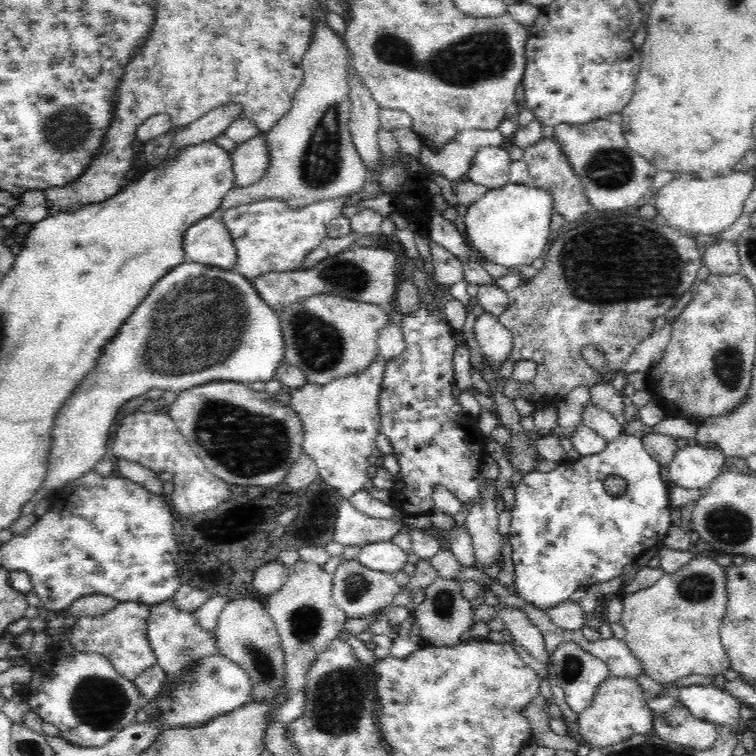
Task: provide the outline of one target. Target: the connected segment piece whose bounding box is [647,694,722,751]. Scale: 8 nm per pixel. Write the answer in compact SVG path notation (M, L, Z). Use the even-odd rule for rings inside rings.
M673 694L648 697L652 709L653 733L670 742L697 751L714 746L722 728L696 718L686 705Z

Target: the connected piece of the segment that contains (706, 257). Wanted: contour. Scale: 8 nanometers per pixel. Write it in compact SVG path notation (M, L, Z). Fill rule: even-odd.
M719 241L714 245L709 246L705 249L702 255L702 262L705 264L709 270L710 274L715 275L730 275L740 272L740 260L738 256L738 247L736 247L736 242L732 241Z

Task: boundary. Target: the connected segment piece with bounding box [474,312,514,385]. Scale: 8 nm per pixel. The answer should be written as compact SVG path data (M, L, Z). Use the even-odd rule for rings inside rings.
M488 312L480 314L474 324L476 340L480 350L493 364L491 371L483 372L483 380L489 385L495 382L494 371L500 370L502 364L508 360L514 348L512 334L499 322L499 318Z

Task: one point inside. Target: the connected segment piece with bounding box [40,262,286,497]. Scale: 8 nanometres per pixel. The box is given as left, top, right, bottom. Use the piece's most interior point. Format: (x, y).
(199, 323)

